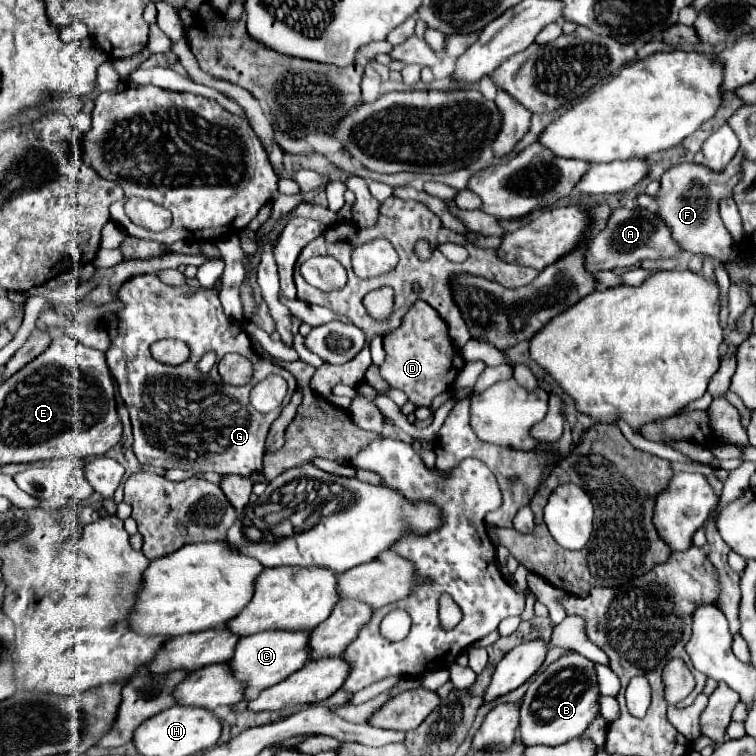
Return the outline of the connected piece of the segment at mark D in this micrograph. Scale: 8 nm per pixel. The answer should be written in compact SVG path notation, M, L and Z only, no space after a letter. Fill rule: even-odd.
M418 300L408 310L402 328L384 336L384 350L386 360L380 366L380 376L388 382L390 388L402 390L408 396L408 402L412 402L416 408L430 406L438 394L442 394L452 386L452 382L464 368L464 360L448 336L446 324L438 316L438 312L434 312L434 308L430 308L430 304L426 304L424 300ZM452 356L454 356L454 376L450 376Z

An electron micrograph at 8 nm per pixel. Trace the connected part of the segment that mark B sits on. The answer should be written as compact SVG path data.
M568 652L532 678L532 684L522 698L518 734L528 746L564 744L580 736L590 726L590 722L596 720L600 714L598 700L600 690L594 662L578 652Z

